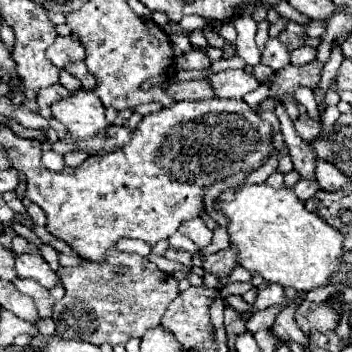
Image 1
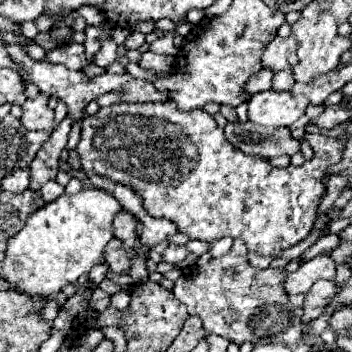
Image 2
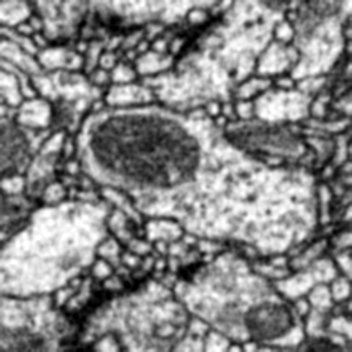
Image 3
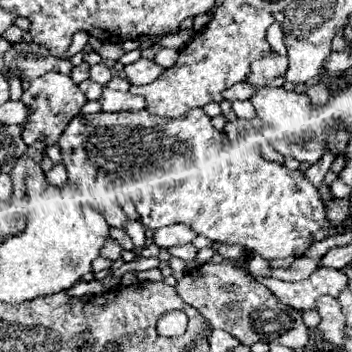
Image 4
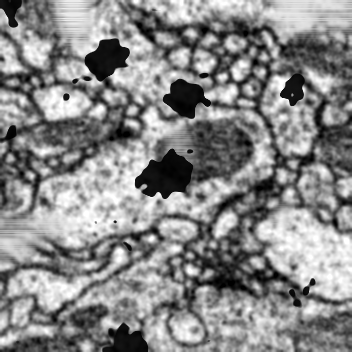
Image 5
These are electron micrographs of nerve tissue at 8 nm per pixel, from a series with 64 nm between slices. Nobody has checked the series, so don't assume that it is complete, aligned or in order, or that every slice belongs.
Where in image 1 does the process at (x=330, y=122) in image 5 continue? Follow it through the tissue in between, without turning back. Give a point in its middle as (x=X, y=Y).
(x=306, y=129)

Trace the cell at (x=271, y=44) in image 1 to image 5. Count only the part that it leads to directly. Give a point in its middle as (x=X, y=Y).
(x=323, y=64)

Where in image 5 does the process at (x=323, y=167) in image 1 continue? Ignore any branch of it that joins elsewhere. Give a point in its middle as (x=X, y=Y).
(x=346, y=187)

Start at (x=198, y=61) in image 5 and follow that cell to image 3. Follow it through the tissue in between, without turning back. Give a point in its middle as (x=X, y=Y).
(x=151, y=62)

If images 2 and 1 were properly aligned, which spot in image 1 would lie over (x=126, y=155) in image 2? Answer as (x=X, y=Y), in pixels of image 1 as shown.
(x=225, y=155)

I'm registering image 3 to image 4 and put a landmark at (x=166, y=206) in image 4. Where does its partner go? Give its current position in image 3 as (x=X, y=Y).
(x=160, y=200)

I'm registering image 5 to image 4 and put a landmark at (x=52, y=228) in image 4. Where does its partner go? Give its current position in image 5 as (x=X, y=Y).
(x=307, y=228)

